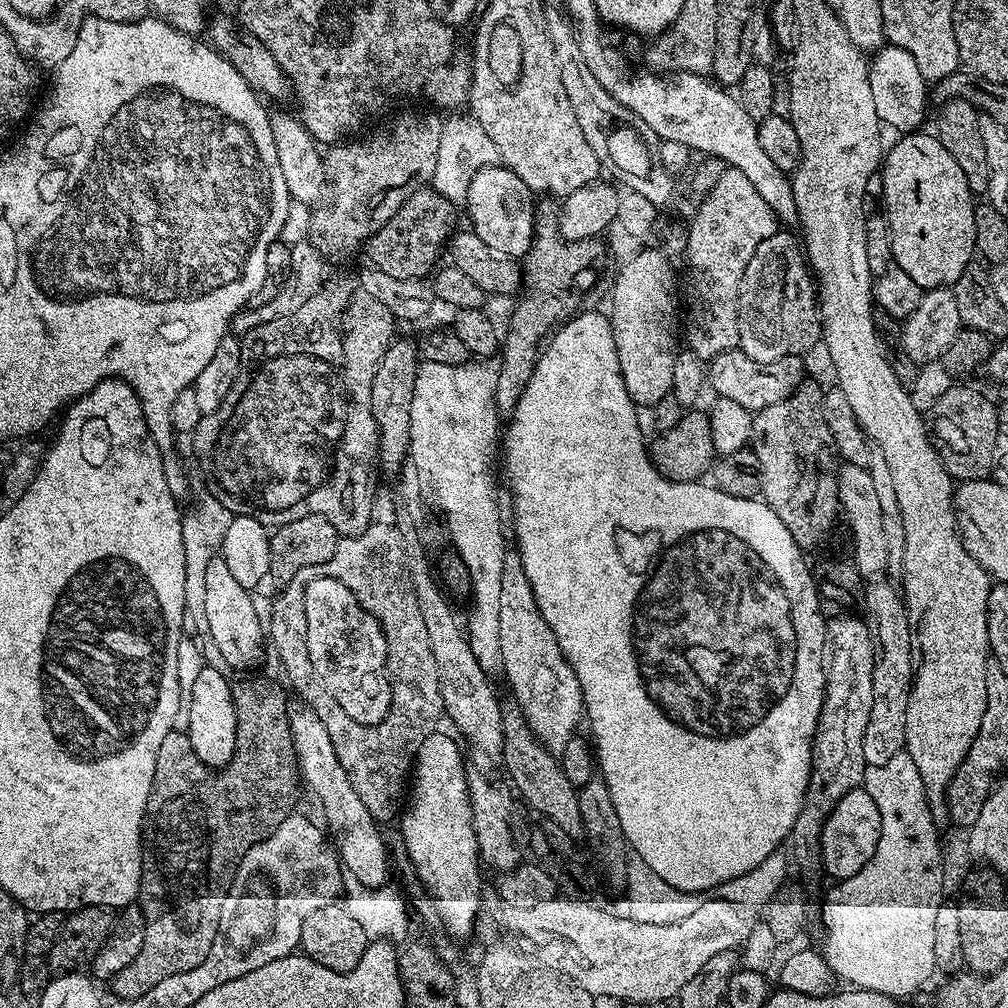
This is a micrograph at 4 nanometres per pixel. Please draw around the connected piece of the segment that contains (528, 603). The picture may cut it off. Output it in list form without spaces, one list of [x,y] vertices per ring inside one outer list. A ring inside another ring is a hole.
[[[508,550],[502,562],[502,591],[498,609],[498,639],[502,645],[503,679],[508,679],[515,707],[526,718],[530,730],[547,752],[560,754],[574,739],[576,727],[585,719],[584,695],[578,674],[566,662],[554,638],[554,630],[546,626],[542,610],[530,590],[526,570],[522,570],[519,551]]]

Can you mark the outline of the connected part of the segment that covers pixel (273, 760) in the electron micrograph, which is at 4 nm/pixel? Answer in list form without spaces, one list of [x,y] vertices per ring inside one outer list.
[[[248,674],[240,678],[240,681],[237,679],[233,683],[232,697],[236,703],[236,749],[225,768],[213,770],[206,767],[198,758],[198,754],[194,752],[194,746],[190,744],[188,733],[184,730],[168,732],[166,738],[162,738],[162,746],[158,746],[158,762],[154,766],[154,782],[150,790],[148,805],[144,811],[144,830],[142,833],[144,861],[140,875],[138,903],[146,918],[146,938],[142,942],[142,950],[138,950],[138,958],[134,958],[134,962],[130,962],[130,966],[126,966],[126,970],[118,970],[118,974],[113,976],[110,981],[113,992],[111,995],[117,1000],[142,998],[142,994],[146,994],[146,990],[154,990],[154,986],[158,986],[158,982],[164,981],[165,978],[170,978],[170,974],[182,974],[186,970],[194,970],[194,966],[203,962],[206,954],[210,954],[210,946],[214,946],[214,938],[218,934],[218,918],[222,918],[222,902],[226,902],[226,894],[234,882],[236,871],[246,854],[246,850],[254,847],[258,840],[270,838],[270,834],[274,834],[274,830],[278,830],[278,826],[282,826],[282,822],[286,822],[286,818],[297,811],[296,799],[300,796],[300,788],[302,790],[302,777],[300,766],[296,762],[296,751],[292,749],[292,735],[288,722],[290,703],[288,704],[283,690],[274,681],[256,675],[260,674]]]

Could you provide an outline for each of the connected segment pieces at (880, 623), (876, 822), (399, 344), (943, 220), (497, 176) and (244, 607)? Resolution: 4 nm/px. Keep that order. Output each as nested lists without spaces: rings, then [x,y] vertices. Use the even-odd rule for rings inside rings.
[[[880,578],[863,589],[863,615],[870,630],[870,638],[874,642],[874,706],[870,706],[870,722],[866,722],[866,738],[862,742],[864,763],[869,768],[886,766],[894,754],[905,751],[906,738],[906,706],[912,693],[912,628],[908,624],[908,610],[899,591],[896,592],[887,579]]]
[[[863,788],[850,790],[844,794],[838,806],[826,818],[822,838],[820,839],[820,862],[825,877],[833,876],[833,881],[839,882],[854,878],[870,858],[874,858],[874,850],[878,850],[878,838],[882,834],[882,818],[878,814],[878,806],[874,798]]]
[[[393,339],[392,345],[382,354],[382,362],[378,362],[378,370],[374,370],[374,382],[370,386],[370,406],[373,410],[374,422],[380,435],[379,462],[381,473],[392,478],[397,474],[406,457],[409,455],[410,442],[410,406],[414,406],[414,382],[416,371],[422,363],[418,355],[418,344],[413,340]]]
[[[917,130],[901,135],[899,139],[901,140],[889,152],[887,149],[883,153],[882,171],[879,173],[888,241],[898,266],[902,266],[902,270],[906,270],[906,274],[910,274],[910,278],[914,278],[920,288],[947,288],[955,284],[961,274],[969,271],[968,263],[972,256],[974,260],[977,255],[974,193],[966,182],[966,174],[962,174],[958,162],[954,162],[950,155],[950,150],[946,150],[946,146],[942,146],[942,142],[934,134],[928,133],[927,136],[924,130]]]
[[[493,166],[478,170],[478,174],[474,174],[474,178],[470,180],[470,190],[464,199],[466,209],[468,208],[468,220],[472,223],[469,224],[471,231],[476,232],[478,238],[482,238],[482,242],[486,242],[486,246],[490,246],[490,250],[494,250],[499,256],[523,258],[536,236],[537,215],[532,212],[532,200],[534,193],[526,186],[526,182],[522,182],[522,178],[518,178],[518,174],[514,174],[509,168]]]
[[[223,558],[212,559],[206,566],[206,619],[210,626],[212,643],[218,646],[228,670],[237,668],[240,674],[248,674],[264,660],[266,628],[258,618],[253,593],[232,577]]]

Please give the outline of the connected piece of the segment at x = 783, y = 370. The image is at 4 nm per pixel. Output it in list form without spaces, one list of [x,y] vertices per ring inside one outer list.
[[[722,350],[719,355],[711,357],[706,368],[706,380],[719,399],[738,402],[738,406],[755,414],[794,394],[794,390],[806,376],[804,362],[799,356],[778,358],[774,362],[754,362],[754,358],[750,358],[745,352]]]

